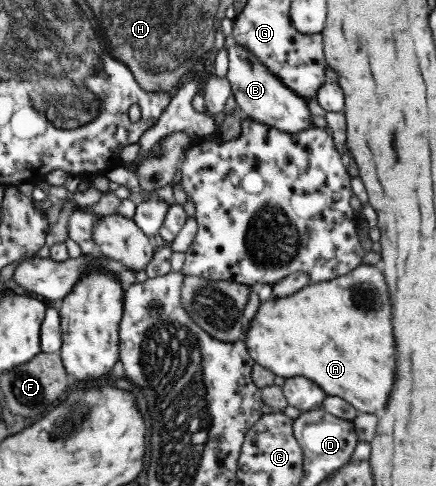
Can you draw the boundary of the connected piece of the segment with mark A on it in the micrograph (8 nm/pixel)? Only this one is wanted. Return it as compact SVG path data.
M361 264L352 272L309 284L283 299L260 304L243 335L255 364L285 379L303 377L316 384L327 396L341 397L359 413L380 415L386 408L397 373L397 351L393 337L392 303L386 279L379 265Z

